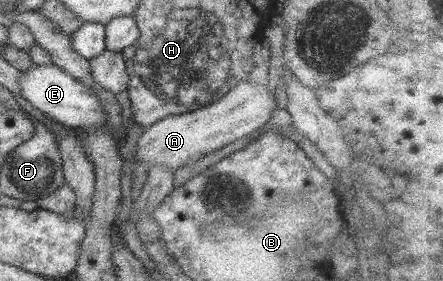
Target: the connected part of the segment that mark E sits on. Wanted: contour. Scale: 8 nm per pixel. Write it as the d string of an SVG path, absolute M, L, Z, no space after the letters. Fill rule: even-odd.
M54 64L30 66L20 74L20 80L17 81L17 87L32 107L54 122L66 128L78 129L107 129L106 115L100 109L100 101L96 94L87 86L81 85L70 77L64 70L56 67Z

